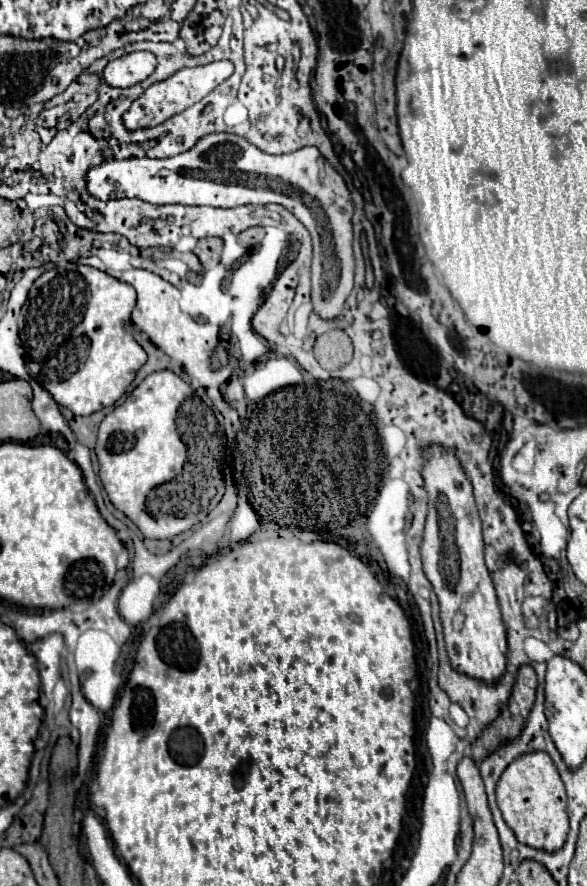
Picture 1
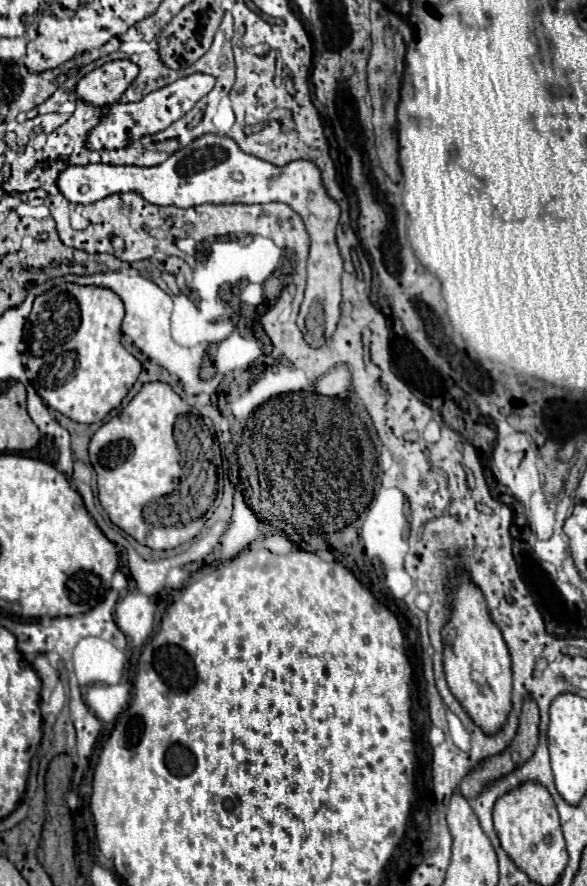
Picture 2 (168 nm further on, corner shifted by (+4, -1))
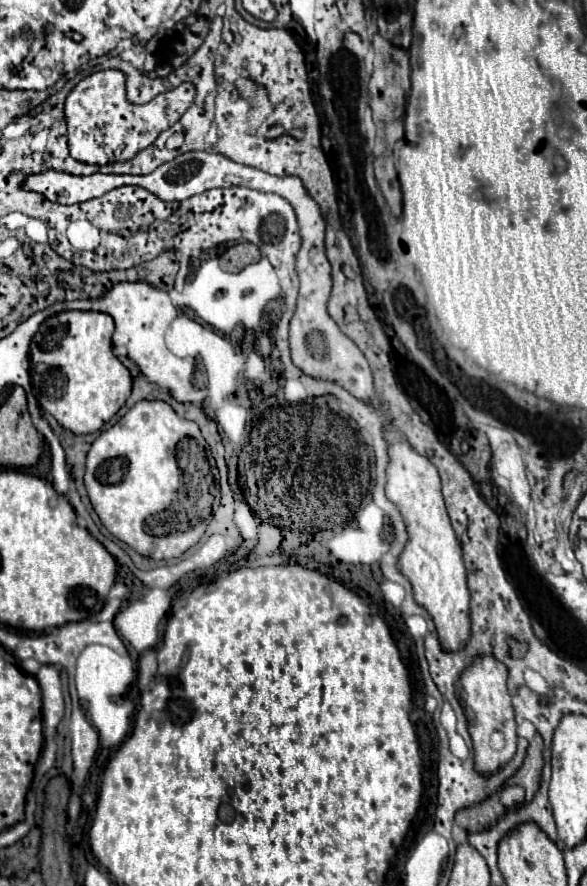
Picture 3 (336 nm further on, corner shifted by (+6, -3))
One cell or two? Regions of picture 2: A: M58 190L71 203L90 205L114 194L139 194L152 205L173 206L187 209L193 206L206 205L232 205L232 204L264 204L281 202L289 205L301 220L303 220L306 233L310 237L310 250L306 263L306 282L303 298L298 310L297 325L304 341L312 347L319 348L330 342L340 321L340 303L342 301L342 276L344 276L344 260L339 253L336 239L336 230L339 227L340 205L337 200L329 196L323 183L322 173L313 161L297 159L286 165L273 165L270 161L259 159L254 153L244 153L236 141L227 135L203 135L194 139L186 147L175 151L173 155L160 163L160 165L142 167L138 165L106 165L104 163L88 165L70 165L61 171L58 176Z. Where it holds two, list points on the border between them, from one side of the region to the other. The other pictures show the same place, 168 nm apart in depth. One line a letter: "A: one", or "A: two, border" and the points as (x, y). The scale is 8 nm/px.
A: one

